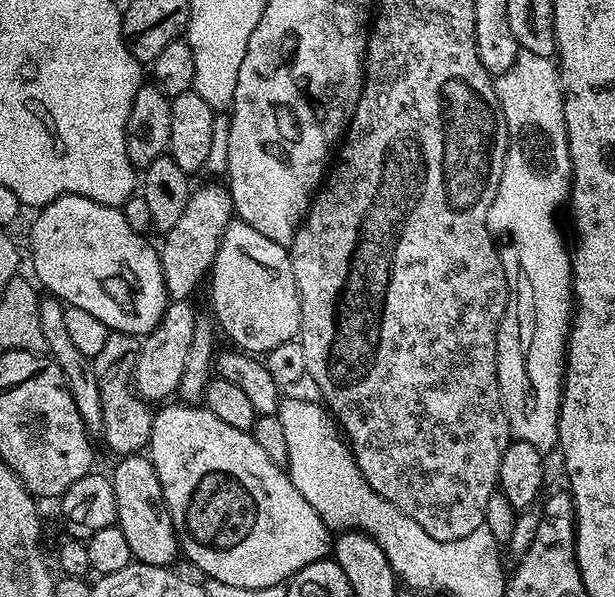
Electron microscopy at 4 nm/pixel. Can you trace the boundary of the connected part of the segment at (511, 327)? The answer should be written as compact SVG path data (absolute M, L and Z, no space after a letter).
M519 50L516 61L512 61L512 65L503 75L495 78L494 88L496 89L498 104L504 113L506 128L510 134L504 173L500 173L500 185L496 189L496 197L492 201L492 209L488 209L488 221L486 222L498 248L498 256L504 265L504 273L510 290L510 300L506 306L502 324L498 326L498 388L502 394L502 404L508 417L511 436L520 441L528 441L528 445L540 449L543 453L550 453L550 450L555 450L558 447L558 418L560 417L560 405L562 404L562 381L566 378L566 352L572 322L572 276L570 273L572 255L568 250L568 243L562 240L562 235L558 232L558 210L561 207L563 210L564 204L570 198L570 170L572 169L568 137L566 136L566 122L564 121L562 81L558 64L551 57L536 57L536 53Z

